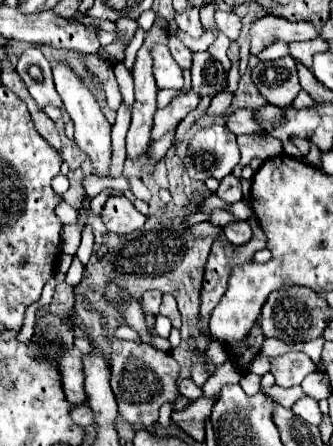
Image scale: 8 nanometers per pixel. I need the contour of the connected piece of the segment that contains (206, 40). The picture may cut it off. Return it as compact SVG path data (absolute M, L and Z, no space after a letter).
M176 29L176 31L172 31L172 33L174 33L174 35L180 35L182 43L184 43L190 51L206 51L206 49L214 43L214 39L216 39L210 31L206 31L206 35L204 35L204 37L200 37L200 39L188 39L188 35L184 35L184 33L182 33L182 31L178 31L178 29Z

